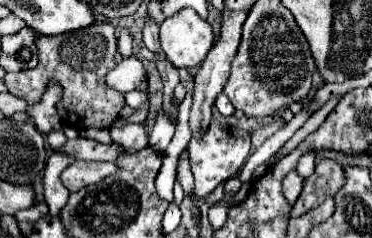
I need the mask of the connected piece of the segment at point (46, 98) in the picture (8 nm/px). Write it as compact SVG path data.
M51 80L41 102L29 104L29 108L27 108L27 114L33 118L33 124L43 134L53 132L53 130L61 130L61 118L55 110L57 100L61 100L61 86L53 84L53 80Z

